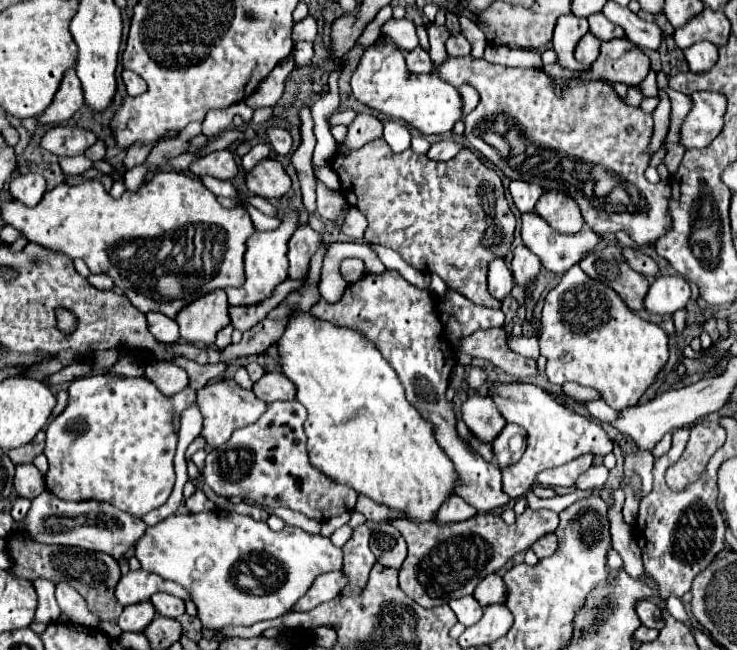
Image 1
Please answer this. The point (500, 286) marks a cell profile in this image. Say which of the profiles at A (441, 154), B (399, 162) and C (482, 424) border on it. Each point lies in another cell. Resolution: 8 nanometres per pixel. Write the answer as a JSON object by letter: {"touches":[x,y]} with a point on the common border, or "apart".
{"A":"apart","B":{"touches":[486,280]},"C":"apart"}

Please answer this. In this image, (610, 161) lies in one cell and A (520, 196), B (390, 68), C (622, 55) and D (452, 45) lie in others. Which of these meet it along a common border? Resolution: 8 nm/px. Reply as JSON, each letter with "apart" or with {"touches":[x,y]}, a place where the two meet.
{"A":{"touches":[530,182]},"B":{"touches":[427,74]},"C":{"touches":[576,79]},"D":{"touches":[458,55]}}

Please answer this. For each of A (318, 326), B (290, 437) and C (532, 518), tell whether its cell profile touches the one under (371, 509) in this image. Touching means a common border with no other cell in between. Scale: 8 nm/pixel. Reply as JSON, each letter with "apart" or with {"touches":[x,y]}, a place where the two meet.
{"A":{"touches":[382,504]},"B":{"touches":[354,503]},"C":{"touches":[395,517]}}

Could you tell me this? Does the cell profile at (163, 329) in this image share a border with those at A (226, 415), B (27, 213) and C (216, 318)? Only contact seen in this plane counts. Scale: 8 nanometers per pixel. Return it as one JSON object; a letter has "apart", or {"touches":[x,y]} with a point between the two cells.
{"A":"apart","B":{"touches":[160,312]},"C":{"touches":[178,329]}}

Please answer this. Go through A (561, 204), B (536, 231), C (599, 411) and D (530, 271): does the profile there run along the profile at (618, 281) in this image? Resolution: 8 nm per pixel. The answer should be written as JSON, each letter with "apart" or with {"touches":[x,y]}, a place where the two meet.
{"A":"apart","B":{"touches":[582,256]},"C":"apart","D":"apart"}

